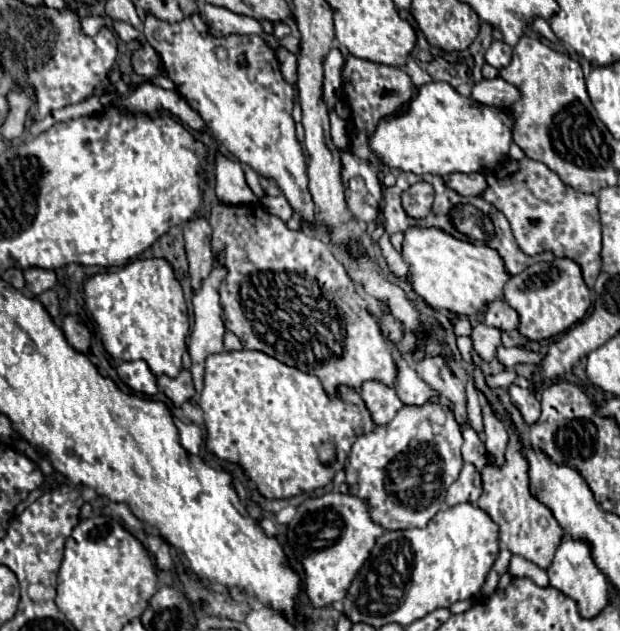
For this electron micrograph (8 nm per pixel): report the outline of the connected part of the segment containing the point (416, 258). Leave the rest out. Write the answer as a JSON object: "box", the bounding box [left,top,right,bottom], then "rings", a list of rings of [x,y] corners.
{"box":[401,227,509,315],"rings":[[[409,227],[401,245],[401,257],[409,265],[411,289],[433,309],[447,309],[457,315],[473,315],[485,309],[485,303],[503,297],[503,285],[509,279],[499,253],[487,245],[473,245],[455,239],[437,227]]]}

